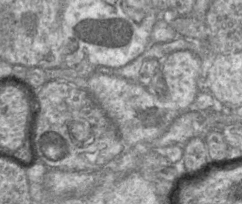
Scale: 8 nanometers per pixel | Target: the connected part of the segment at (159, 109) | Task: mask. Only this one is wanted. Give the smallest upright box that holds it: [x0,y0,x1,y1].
[87,50,202,148]

